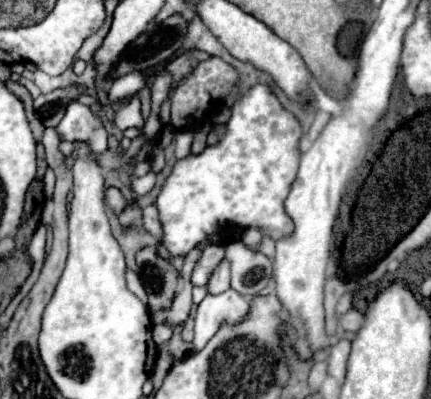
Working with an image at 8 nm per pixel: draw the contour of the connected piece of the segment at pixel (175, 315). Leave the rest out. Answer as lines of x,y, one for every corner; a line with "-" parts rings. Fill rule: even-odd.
186,278
186,286
184,286
184,290
174,298
172,306
152,312
152,322
154,322
154,324
168,324
168,326
184,324
186,318
188,318
190,306
192,306
192,284
190,284
188,278

